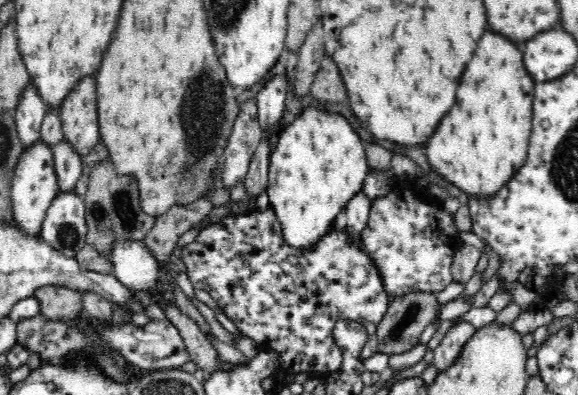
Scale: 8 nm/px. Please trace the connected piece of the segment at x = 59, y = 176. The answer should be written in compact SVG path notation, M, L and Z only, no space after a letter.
M65 140L52 150L58 193L73 193L82 174L82 161Z

